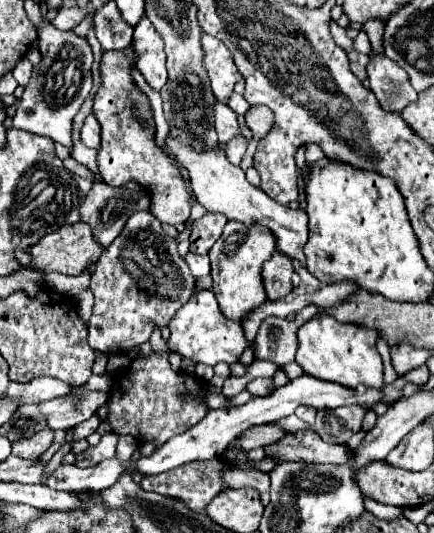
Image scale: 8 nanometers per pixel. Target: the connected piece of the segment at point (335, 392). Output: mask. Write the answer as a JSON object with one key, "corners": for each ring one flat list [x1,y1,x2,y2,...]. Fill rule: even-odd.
{"corners":[[301,375,293,381,289,381,287,385,275,389,267,397,255,397,249,403,239,405,239,407,209,411,207,417,203,421,199,421,199,425,193,425,187,433,175,435,165,445,161,445,151,457,141,457,135,463,135,469,145,473,145,475,157,475,157,473,175,469,175,467,191,463,191,461,211,461,211,457,221,457,223,451,227,449,227,445,231,441,235,441,249,427,275,423,281,417,291,415,297,405,307,405,307,407,315,407,315,409,337,409,337,407,343,407,343,405,365,405,367,409,371,409,379,403,387,405,383,401,381,389,365,389,365,385,359,385,359,389,347,389,343,385,335,385,335,383,329,383,329,381,323,381,323,379,315,379,311,375]]}

